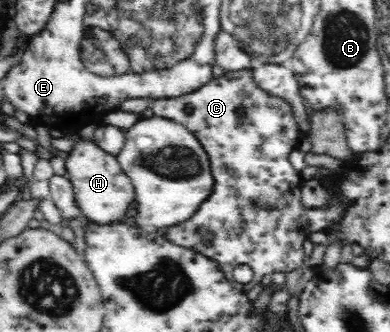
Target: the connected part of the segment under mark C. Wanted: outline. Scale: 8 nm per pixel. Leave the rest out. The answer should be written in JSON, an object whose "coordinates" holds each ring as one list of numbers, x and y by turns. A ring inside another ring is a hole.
{"coordinates":[[242,69,213,77,206,87,200,87,192,95,186,95,182,99,164,99,158,103,150,103,148,107,156,115,182,124,197,135,208,152,212,172,217,181,213,195,202,203,199,211,190,219,167,227,164,237,175,245,189,248,213,259,220,266,226,279,241,292,250,291,254,285,261,283,262,277,266,274,286,273,303,267,303,243,310,240,312,233,324,231,332,223,336,223,341,208,340,204,335,202,328,211,318,208,306,209,301,201,300,189,303,181,300,180,300,173,288,161,288,155,298,148,302,134,290,104,282,98,268,95,252,79,251,70],[238,107,244,109,243,114,238,114],[198,227,214,231,216,237,212,247,202,245,202,241,194,233],[240,264,247,264,253,271,253,278,249,283,234,280,233,270]]}

